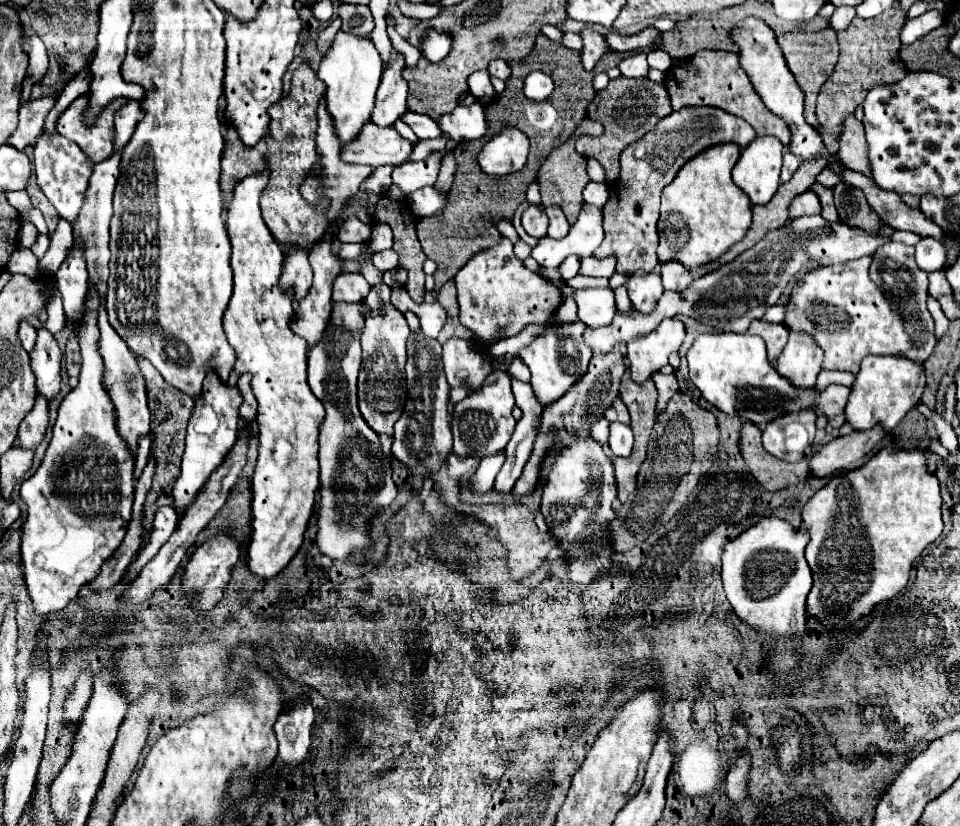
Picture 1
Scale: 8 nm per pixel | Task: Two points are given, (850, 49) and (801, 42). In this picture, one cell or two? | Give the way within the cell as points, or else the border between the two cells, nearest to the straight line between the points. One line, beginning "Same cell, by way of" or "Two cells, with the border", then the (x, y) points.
Two cells, with the border (818, 125), (815, 114), (816, 99), (827, 78), (833, 74), (838, 62), (840, 48), (838, 47), (837, 31)

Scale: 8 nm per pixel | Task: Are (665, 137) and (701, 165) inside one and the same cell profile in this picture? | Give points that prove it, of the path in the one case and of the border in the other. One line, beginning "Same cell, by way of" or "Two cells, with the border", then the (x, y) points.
Two cells, with the border (673, 178), (684, 167), (687, 160), (693, 159), (693, 156), (700, 155), (707, 148), (719, 144)

